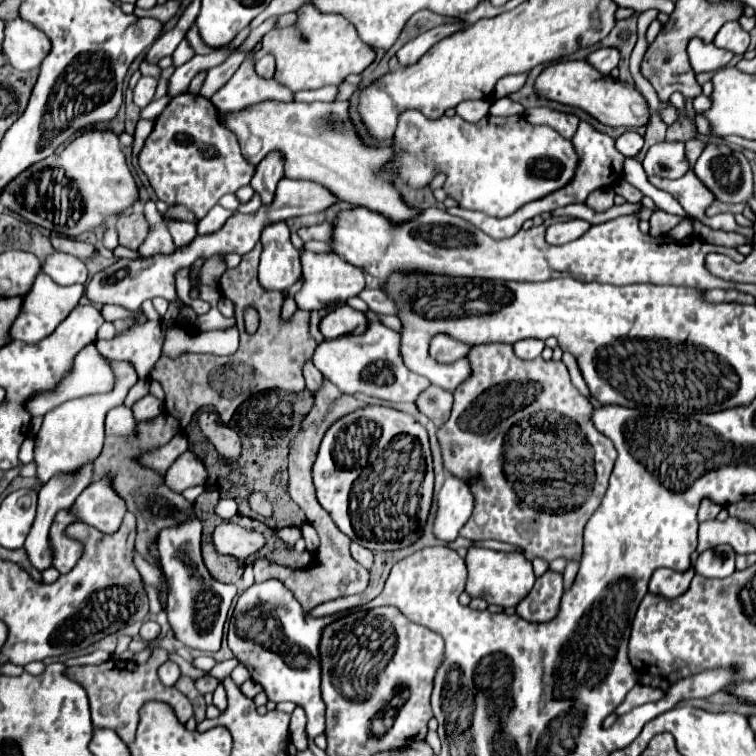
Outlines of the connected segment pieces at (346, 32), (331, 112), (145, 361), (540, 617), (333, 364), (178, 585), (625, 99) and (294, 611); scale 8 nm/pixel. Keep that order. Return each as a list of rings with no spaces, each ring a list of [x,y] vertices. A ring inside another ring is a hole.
[[[301,7],[293,27],[273,29],[263,37],[261,53],[273,53],[277,59],[275,81],[295,91],[341,85],[349,73],[361,73],[375,59],[375,51],[363,43],[355,27],[339,15],[323,15],[315,7]]]
[[[263,101],[253,107],[227,113],[227,127],[237,135],[243,157],[257,165],[269,151],[279,149],[285,153],[284,176],[291,179],[315,181],[327,187],[337,199],[369,207],[371,211],[385,213],[389,219],[405,221],[417,215],[417,209],[401,201],[399,191],[393,187],[391,177],[377,173],[385,161],[391,159],[391,147],[363,145],[347,117],[347,101],[335,103],[279,103]]]
[[[149,321],[145,327],[123,331],[109,341],[95,343],[99,353],[109,359],[127,359],[139,373],[149,373],[161,357],[163,329],[159,321]]]
[[[555,559],[551,561],[551,569],[555,571],[545,571],[537,581],[533,591],[517,605],[517,613],[535,623],[543,623],[555,617],[559,609],[559,601],[563,595],[563,569],[565,569],[565,559]]]
[[[371,321],[369,329],[363,335],[345,335],[333,341],[323,341],[315,349],[315,367],[339,387],[343,393],[365,393],[369,397],[385,399],[385,401],[415,401],[431,383],[429,379],[409,371],[399,353],[401,335],[393,329],[385,327],[379,321]]]
[[[191,519],[181,527],[171,527],[161,531],[157,539],[159,559],[163,573],[167,575],[169,597],[167,597],[167,615],[175,631],[175,637],[191,649],[199,651],[217,651],[221,647],[223,625],[227,621],[227,611],[237,597],[235,585],[217,583],[203,565],[201,559],[201,523]]]
[[[563,59],[547,65],[535,79],[535,93],[543,99],[583,109],[599,123],[609,127],[639,127],[645,125],[649,119],[649,107],[643,95],[633,85],[615,81],[609,75],[601,75],[587,61]]]
[[[279,581],[255,583],[237,599],[229,621],[229,647],[243,663],[251,679],[263,685],[269,701],[293,701],[307,713],[307,735],[315,739],[325,731],[325,703],[321,699],[319,643],[329,617],[315,619],[303,611],[293,593]]]

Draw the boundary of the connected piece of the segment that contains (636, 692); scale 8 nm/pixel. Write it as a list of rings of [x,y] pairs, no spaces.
[[[637,683],[637,685],[629,691],[629,695],[625,697],[625,703],[621,703],[621,707],[617,707],[617,715],[625,715],[627,711],[635,709],[637,705],[645,705],[645,703],[649,703],[649,701],[659,701],[659,699],[663,699],[663,697],[665,697],[665,691]]]

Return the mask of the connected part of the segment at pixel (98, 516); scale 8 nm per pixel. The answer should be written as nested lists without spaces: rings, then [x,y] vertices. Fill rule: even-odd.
[[[101,477],[99,481],[93,481],[83,489],[69,511],[83,523],[93,525],[103,533],[113,533],[121,525],[127,503],[113,489],[113,479]]]

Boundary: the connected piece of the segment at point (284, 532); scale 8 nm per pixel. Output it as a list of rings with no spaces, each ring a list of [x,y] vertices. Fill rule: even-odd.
[[[287,527],[287,529],[275,529],[275,535],[287,545],[287,547],[295,547],[295,543],[303,537],[299,527]]]

